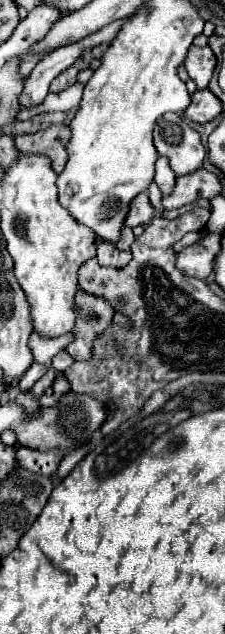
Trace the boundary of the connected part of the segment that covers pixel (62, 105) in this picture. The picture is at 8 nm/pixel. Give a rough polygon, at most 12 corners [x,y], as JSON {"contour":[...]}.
{"contour":[[77,81],[61,93],[49,93],[41,105],[22,107],[25,121],[45,112],[77,109],[83,87]]}

